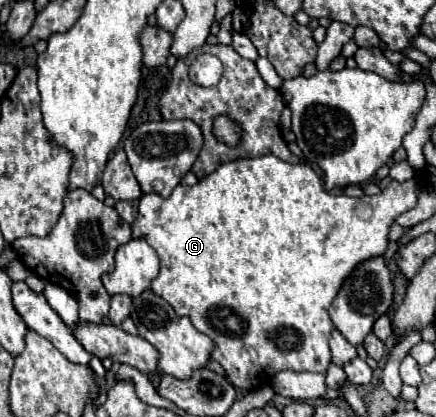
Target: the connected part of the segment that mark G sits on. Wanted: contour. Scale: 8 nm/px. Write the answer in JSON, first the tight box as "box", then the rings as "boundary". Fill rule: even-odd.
{"box":[132,154,418,390],"boundary":[[[272,154],[258,156],[258,158],[244,158],[244,160],[234,160],[218,166],[212,174],[206,178],[198,180],[194,186],[178,184],[174,192],[168,198],[160,198],[160,194],[144,194],[140,198],[138,206],[138,216],[132,224],[132,238],[144,238],[158,254],[160,258],[160,274],[152,280],[152,292],[160,298],[164,298],[178,316],[188,316],[194,324],[196,330],[202,334],[210,336],[214,342],[214,350],[210,352],[210,358],[220,362],[220,366],[226,372],[226,378],[242,390],[254,390],[260,386],[266,386],[272,382],[272,378],[282,372],[282,370],[292,370],[292,372],[326,372],[328,364],[332,362],[330,354],[330,332],[332,332],[332,320],[328,314],[328,308],[332,300],[336,298],[344,278],[356,268],[358,262],[380,256],[388,248],[388,232],[394,222],[394,218],[410,208],[416,206],[416,194],[418,194],[418,182],[408,180],[404,184],[392,182],[382,194],[376,196],[362,196],[362,198],[350,198],[350,196],[334,196],[322,188],[320,176],[308,166],[308,164],[288,164]]]}

